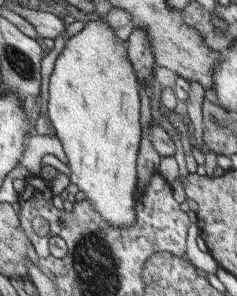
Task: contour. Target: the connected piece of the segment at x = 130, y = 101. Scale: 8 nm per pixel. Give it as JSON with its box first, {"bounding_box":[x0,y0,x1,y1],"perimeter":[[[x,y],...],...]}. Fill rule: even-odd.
{"bounding_box":[46,21,142,227],"perimeter":[[[86,21],[80,32],[75,36],[70,36],[65,41],[64,48],[60,52],[60,55],[56,57],[54,61],[54,69],[50,73],[48,80],[48,100],[46,101],[47,117],[54,129],[54,136],[60,141],[64,155],[66,155],[64,162],[70,169],[68,175],[69,183],[76,185],[78,191],[84,193],[85,201],[96,211],[108,225],[112,227],[130,227],[134,222],[134,189],[136,189],[136,173],[134,173],[134,159],[136,159],[136,149],[138,149],[138,139],[140,139],[140,90],[142,89],[137,77],[128,62],[127,56],[125,55],[126,49],[122,47],[122,39],[118,39],[112,29],[104,23],[104,21]]]}

